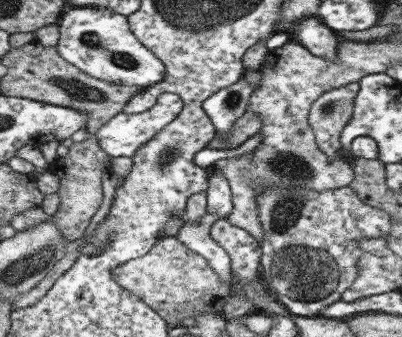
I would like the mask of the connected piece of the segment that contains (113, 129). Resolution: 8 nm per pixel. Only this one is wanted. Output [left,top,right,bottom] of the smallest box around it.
[96,91,183,157]

